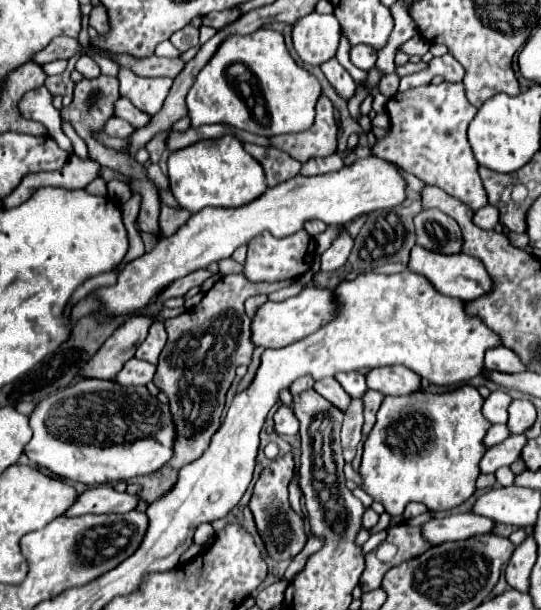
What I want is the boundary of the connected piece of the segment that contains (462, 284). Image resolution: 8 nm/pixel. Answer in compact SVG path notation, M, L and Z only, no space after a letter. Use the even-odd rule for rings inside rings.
M415 245L413 251L411 251L409 269L415 271L415 273L421 273L423 277L427 277L439 293L449 295L449 297L457 297L457 299L463 299L463 301L475 301L475 299L483 297L485 293L489 293L493 289L493 279L485 271L483 263L477 261L477 257L465 255L465 253L445 257L445 255L429 253L429 251L421 249L419 245Z

